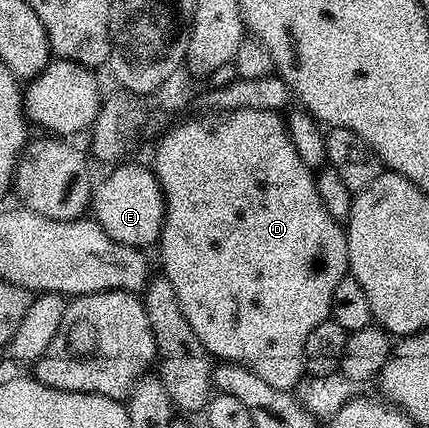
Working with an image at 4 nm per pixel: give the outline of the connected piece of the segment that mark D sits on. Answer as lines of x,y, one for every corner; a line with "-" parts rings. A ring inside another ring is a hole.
240,109
239,111
228,111
225,113
214,113
209,116
211,119
190,119
187,123
178,123
162,140
158,143
158,148
154,151
154,163
152,162
152,170
158,183
162,186
162,195
166,198
166,221
162,225
162,238
160,240
160,248
162,247
162,267
164,277
168,281
172,281
172,289
176,289
176,297
180,301
180,309
184,309
184,317
188,317
188,325
192,325
192,329
196,333
196,337
200,337
200,341
210,352
215,360
225,361
228,363
239,363
248,369
252,369
252,373
256,373
256,377
260,377
264,381
268,381
268,385
272,385
276,389
284,389
285,391
294,391
297,383
303,382
306,375
306,362
304,361
304,341
308,341
308,333
312,333
312,329
316,329
316,325
320,325
325,319
330,318
330,306
332,305
332,293
336,293
336,285
340,285
340,281
347,278
350,262
348,261
348,245
346,244
346,232
343,224
332,217
332,213
328,213
328,209
324,205
324,201
320,201
320,193
316,193
316,181
314,180
315,172
308,166
304,165
304,161
300,161
300,153
296,153
296,149
292,145
292,141
288,137
288,129
286,128
286,120
279,112
265,111
264,109

